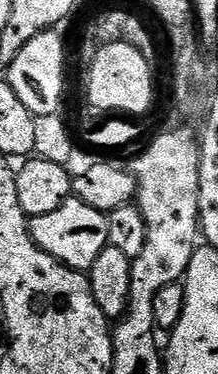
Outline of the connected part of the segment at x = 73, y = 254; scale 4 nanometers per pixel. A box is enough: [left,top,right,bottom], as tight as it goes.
[31,197,111,272]

